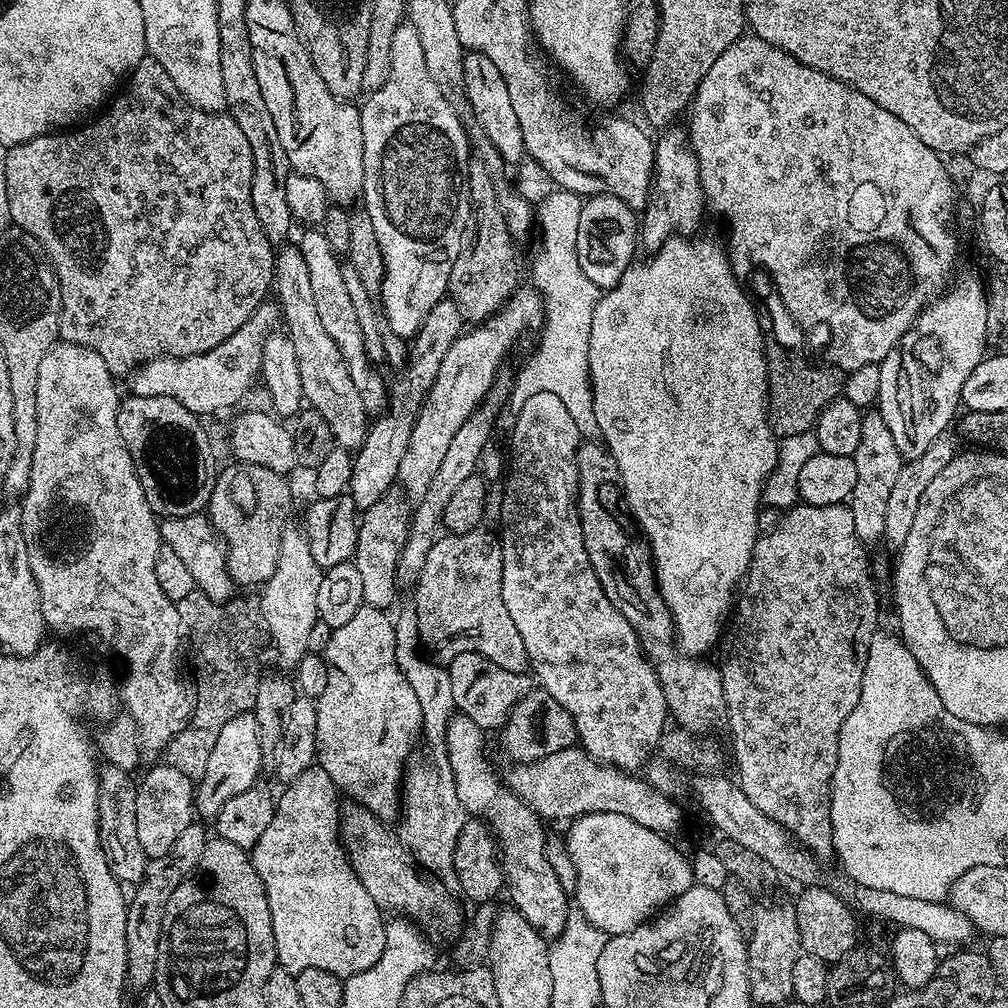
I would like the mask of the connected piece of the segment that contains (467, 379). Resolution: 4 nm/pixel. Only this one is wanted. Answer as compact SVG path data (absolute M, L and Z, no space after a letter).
M524 286L496 315L469 327L452 343L450 350L446 350L446 358L442 358L442 366L438 366L438 378L434 378L434 386L430 386L428 397L416 416L414 430L410 430L410 446L406 446L406 455L400 467L399 483L404 483L403 491L411 499L413 496L413 501L419 502L430 482L434 482L434 474L438 474L438 468L446 458L446 450L450 450L450 442L454 442L454 434L458 434L458 426L462 426L462 422L466 422L466 418L470 418L493 391L492 383L508 351L519 342L520 335L527 328L539 329L543 322L543 297L535 287Z

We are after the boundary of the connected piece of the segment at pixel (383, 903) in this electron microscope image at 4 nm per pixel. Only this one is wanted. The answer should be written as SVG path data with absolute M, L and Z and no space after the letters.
M348 802L340 809L340 835L344 853L352 864L354 874L362 886L366 886L366 894L370 894L370 898L374 898L374 902L385 913L411 918L433 937L459 937L462 931L459 906L448 897L447 890L438 881L424 877L427 875L410 859L399 835L388 828L391 827L385 821L379 820L361 804Z

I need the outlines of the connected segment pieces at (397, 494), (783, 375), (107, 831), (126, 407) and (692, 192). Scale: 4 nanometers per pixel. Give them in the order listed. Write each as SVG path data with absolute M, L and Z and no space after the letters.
M403 491L388 492L378 502L374 502L374 506L363 509L362 516L365 516L365 520L361 522L360 528L358 524L354 563L358 574L362 574L364 602L375 608L391 609L391 604L396 600L396 567L410 523L406 512L404 516L404 500L406 501L406 496Z
M787 362L769 367L768 419L771 422L772 432L778 438L813 431L824 407L843 393L840 391L844 388L845 377L839 371L828 368L816 368L816 366L791 368Z
M105 763L99 769L98 775L100 792L96 797L98 798L98 818L100 819L100 841L112 873L117 880L132 886L144 879L144 872L148 869L149 861L140 845L138 821L134 818L137 781L129 773L123 772L118 766L110 763Z
M128 394L121 399L118 410L118 430L134 462L138 482L142 482L146 502L150 502L157 517L189 516L195 512L203 513L207 509L216 485L218 463L216 464L215 458L212 457L212 444L208 441L208 432L204 429L204 424L205 421L201 417L186 410L182 402L174 402L174 398Z
M668 126L655 141L656 170L652 178L652 191L648 193L648 206L642 212L642 227L638 236L648 250L661 248L669 236L692 234L700 224L706 205L704 191L700 185L700 171L696 155L688 142L687 131L683 127Z

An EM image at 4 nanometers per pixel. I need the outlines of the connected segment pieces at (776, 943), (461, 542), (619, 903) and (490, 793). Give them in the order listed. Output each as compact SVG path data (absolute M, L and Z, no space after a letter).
M795 903L772 904L769 908L761 907L756 913L756 921L751 932L747 933L748 977L752 999L759 1004L787 1005L793 999L794 962L802 955L798 918Z
M484 530L463 532L457 536L444 534L432 544L420 575L414 581L414 611L420 631L420 643L429 653L433 652L431 655L437 661L447 662L460 652L477 652L490 662L502 666L502 670L524 672L529 667L526 642L522 642L522 634L518 626L514 626L514 618L510 618L510 610L506 610L502 602L503 565L502 548L497 537L495 540L494 537L487 536Z
M591 812L577 816L566 832L568 856L577 871L574 891L575 907L580 908L589 923L609 937L626 934L652 919L657 912L668 907L673 900L686 894L694 881L689 857L683 856L667 835L642 826L631 815L622 812Z
M456 714L446 726L446 754L448 755L448 765L452 771L452 777L456 783L456 793L458 802L463 806L465 813L479 818L492 829L492 835L502 853L502 872L506 877L506 888L514 895L520 896L514 900L514 907L520 911L522 918L530 922L530 926L545 938L555 938L562 934L563 927L566 926L566 918L570 907L570 896L559 884L559 878L544 860L544 838L546 828L541 823L540 817L529 804L524 803L507 783L496 773L494 765L488 761L488 756L484 753L485 729L474 726L470 718Z

